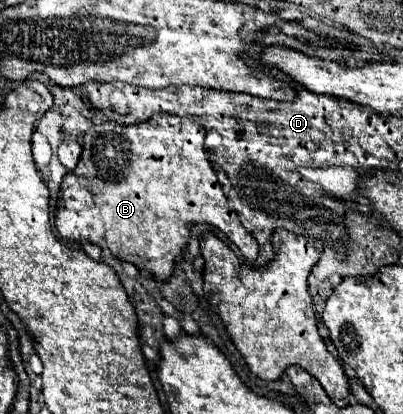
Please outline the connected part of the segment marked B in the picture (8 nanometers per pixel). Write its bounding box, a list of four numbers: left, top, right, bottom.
[56,113,260,281]

